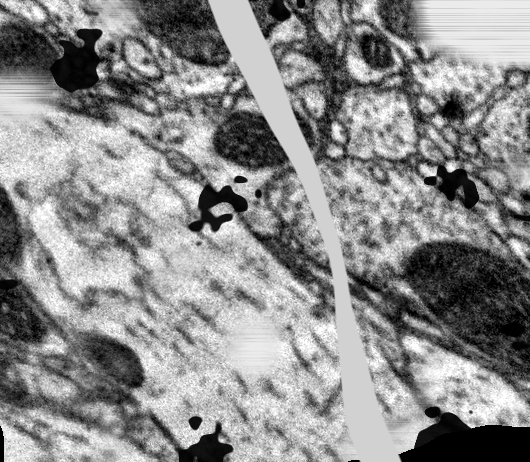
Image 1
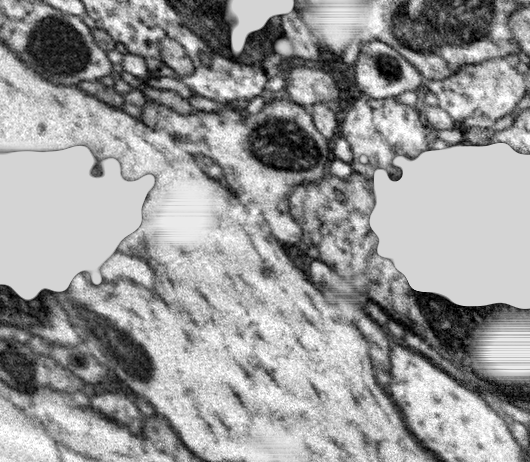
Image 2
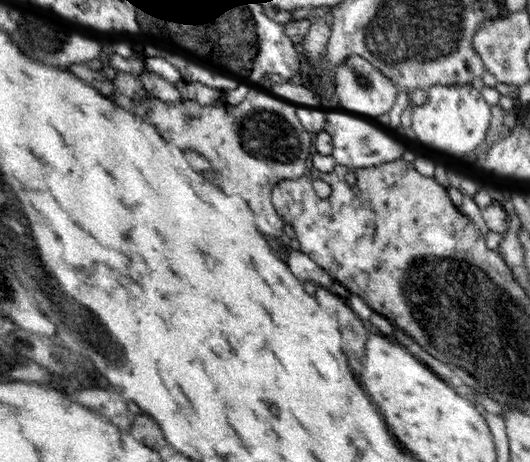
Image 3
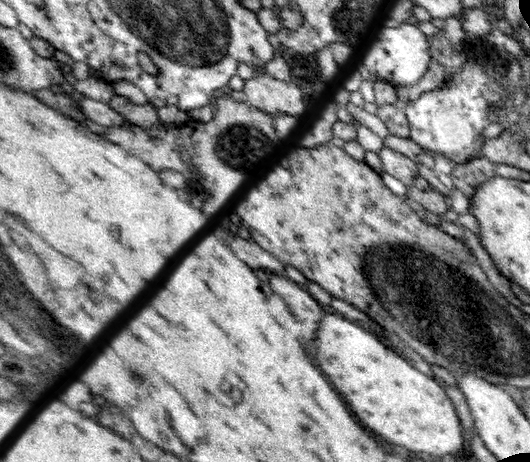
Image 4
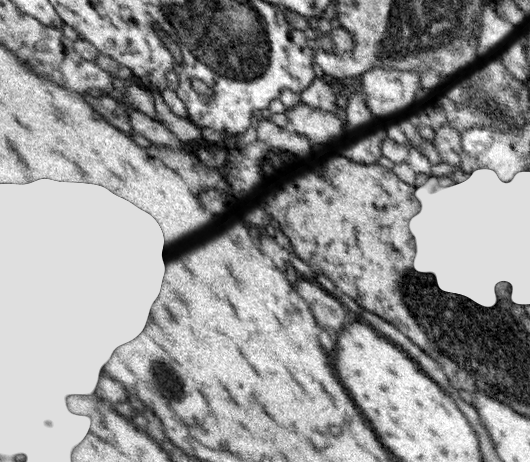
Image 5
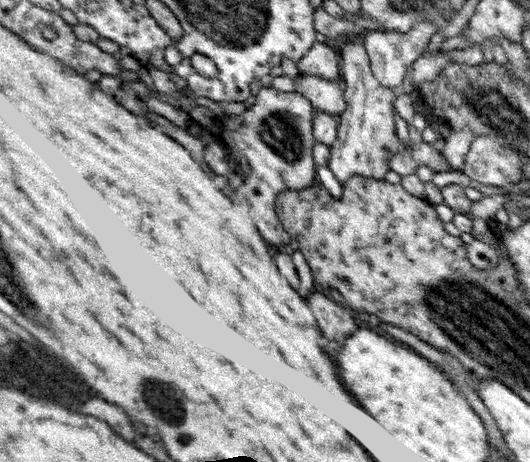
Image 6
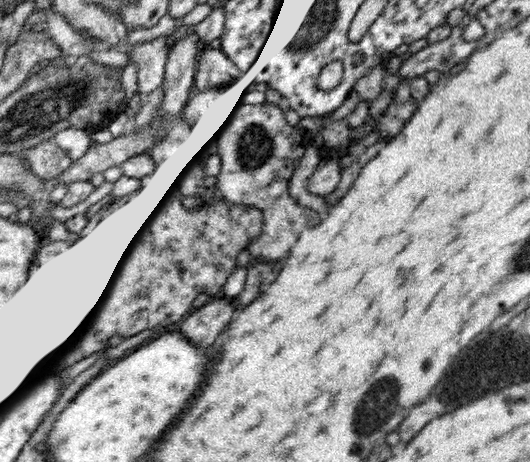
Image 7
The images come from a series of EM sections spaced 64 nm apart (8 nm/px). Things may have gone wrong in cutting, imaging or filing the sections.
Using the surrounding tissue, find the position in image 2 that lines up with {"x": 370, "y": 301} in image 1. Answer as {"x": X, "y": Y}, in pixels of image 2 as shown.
{"x": 372, "y": 317}

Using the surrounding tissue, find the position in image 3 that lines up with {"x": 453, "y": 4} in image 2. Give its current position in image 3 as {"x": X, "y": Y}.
{"x": 428, "y": 22}

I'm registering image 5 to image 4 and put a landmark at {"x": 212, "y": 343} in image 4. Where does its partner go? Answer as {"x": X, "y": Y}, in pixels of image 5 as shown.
{"x": 243, "y": 349}

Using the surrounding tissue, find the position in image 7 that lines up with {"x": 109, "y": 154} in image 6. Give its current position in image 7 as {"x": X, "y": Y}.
{"x": 434, "y": 171}

